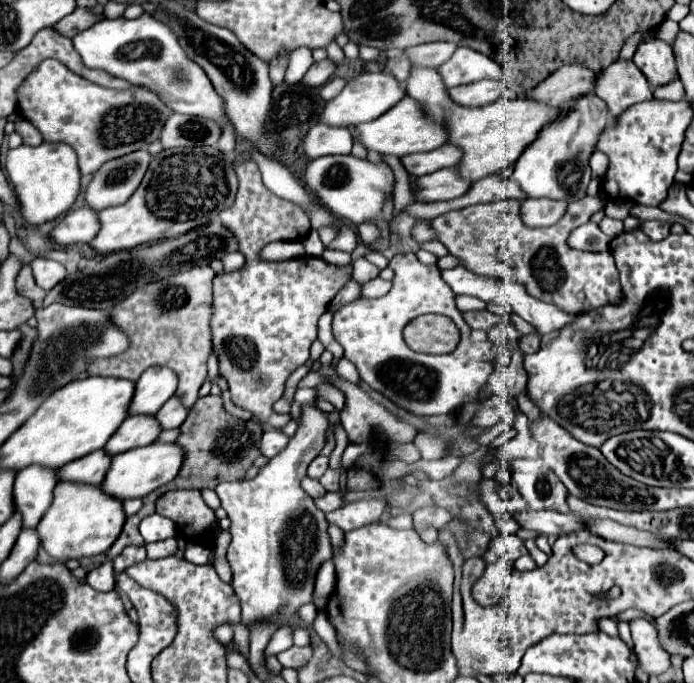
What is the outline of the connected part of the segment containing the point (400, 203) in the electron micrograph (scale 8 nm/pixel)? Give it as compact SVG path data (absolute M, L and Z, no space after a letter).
M383 155L383 159L391 167L395 177L393 190L394 214L398 214L407 205L415 202L410 189L409 174L400 162L400 159L392 155Z

